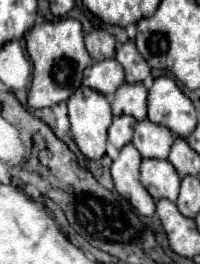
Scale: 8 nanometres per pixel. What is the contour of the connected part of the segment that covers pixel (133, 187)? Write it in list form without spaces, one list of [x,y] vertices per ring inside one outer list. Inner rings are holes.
[[[127,143],[119,151],[119,157],[111,165],[111,175],[115,181],[117,193],[127,199],[141,215],[151,217],[155,213],[155,201],[151,195],[147,195],[147,189],[139,181],[139,167],[141,167],[141,155],[135,151],[133,143]]]

